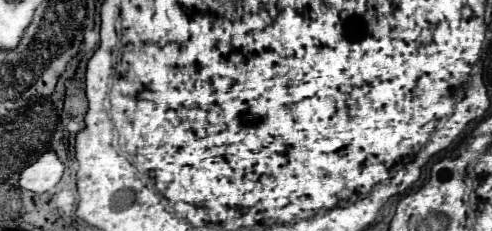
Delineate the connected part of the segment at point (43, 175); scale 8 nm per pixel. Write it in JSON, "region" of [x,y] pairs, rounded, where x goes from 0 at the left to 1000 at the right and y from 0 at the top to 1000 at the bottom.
{"region":[[[89,658],[69,710],[41,745],[41,814],[73,840],[106,823],[130,753],[130,710],[114,658]]]}

